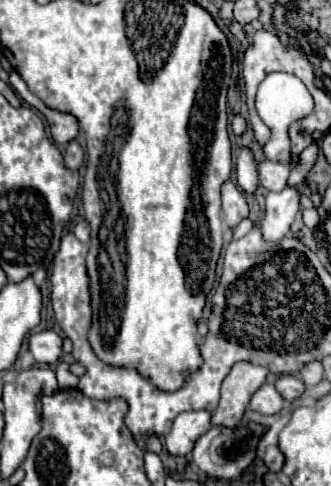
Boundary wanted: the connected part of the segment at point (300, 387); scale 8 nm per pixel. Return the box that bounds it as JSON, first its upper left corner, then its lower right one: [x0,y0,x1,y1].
[275,375,307,401]

